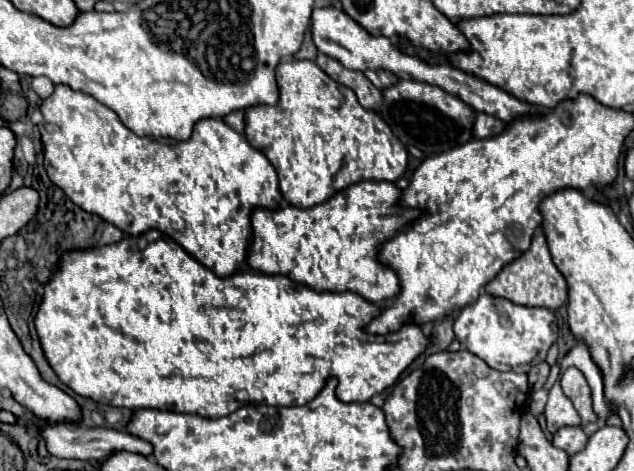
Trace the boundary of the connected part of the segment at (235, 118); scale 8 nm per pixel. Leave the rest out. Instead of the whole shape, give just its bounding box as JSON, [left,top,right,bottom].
[225,111,245,133]

